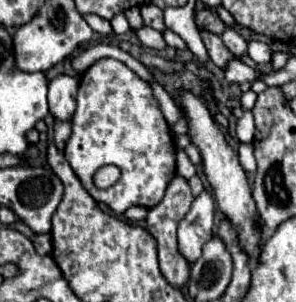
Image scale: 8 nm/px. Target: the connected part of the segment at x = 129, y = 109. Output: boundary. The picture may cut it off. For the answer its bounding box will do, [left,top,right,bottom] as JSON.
[65,59,175,215]

